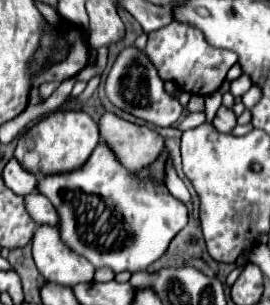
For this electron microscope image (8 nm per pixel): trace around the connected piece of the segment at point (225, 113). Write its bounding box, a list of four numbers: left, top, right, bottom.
[213,106,235,134]

